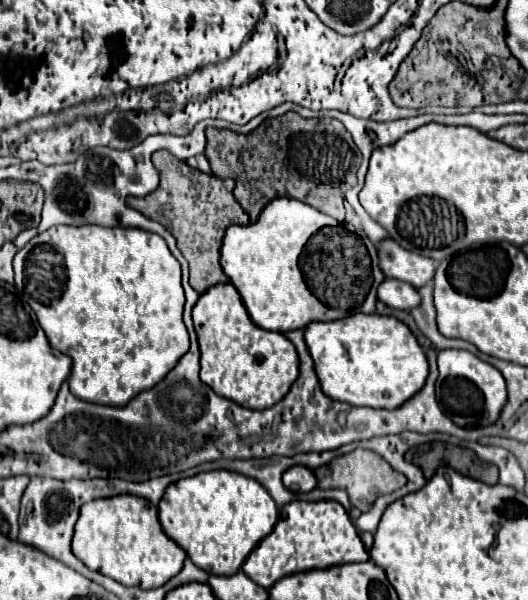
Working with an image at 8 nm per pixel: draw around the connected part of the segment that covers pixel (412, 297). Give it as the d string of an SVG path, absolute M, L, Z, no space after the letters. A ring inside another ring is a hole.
M385 279L379 285L379 299L393 309L405 309L405 311L417 307L421 301L413 285L405 281L397 281L397 279Z

